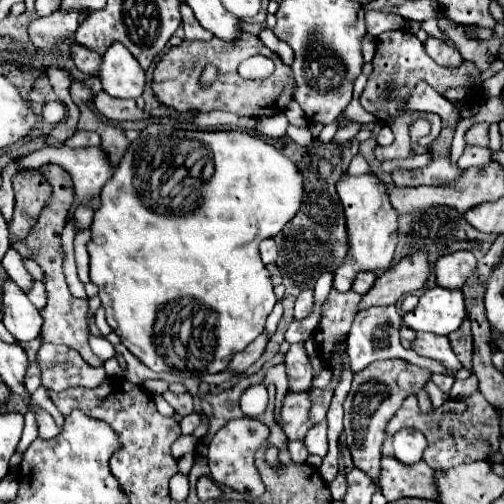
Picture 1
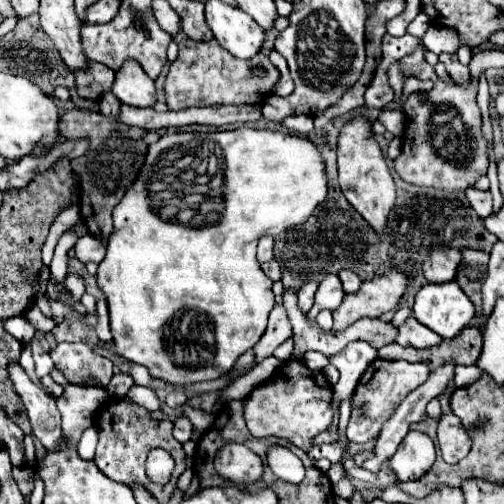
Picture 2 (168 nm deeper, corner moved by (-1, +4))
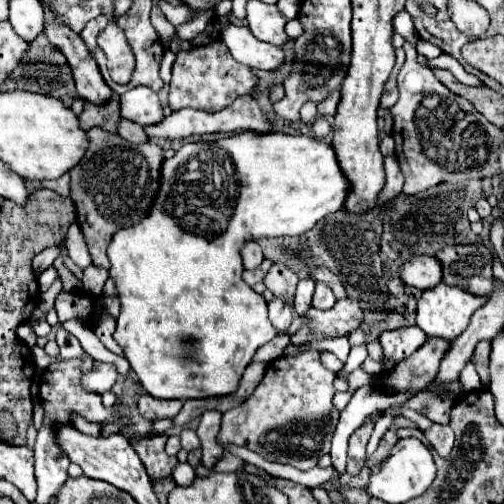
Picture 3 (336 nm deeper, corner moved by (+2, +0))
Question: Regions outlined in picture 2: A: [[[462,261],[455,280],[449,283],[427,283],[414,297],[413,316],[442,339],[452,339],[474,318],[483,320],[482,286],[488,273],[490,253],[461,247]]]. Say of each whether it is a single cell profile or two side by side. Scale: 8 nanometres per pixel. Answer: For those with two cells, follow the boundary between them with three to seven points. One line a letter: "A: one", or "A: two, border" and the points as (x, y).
A: two, border (455, 280), (473, 305), (475, 317)

